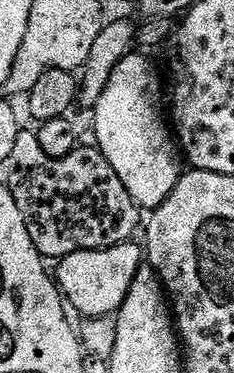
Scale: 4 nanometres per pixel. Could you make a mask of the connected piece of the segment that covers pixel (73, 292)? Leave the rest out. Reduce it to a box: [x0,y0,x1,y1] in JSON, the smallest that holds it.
[55,243,143,318]

